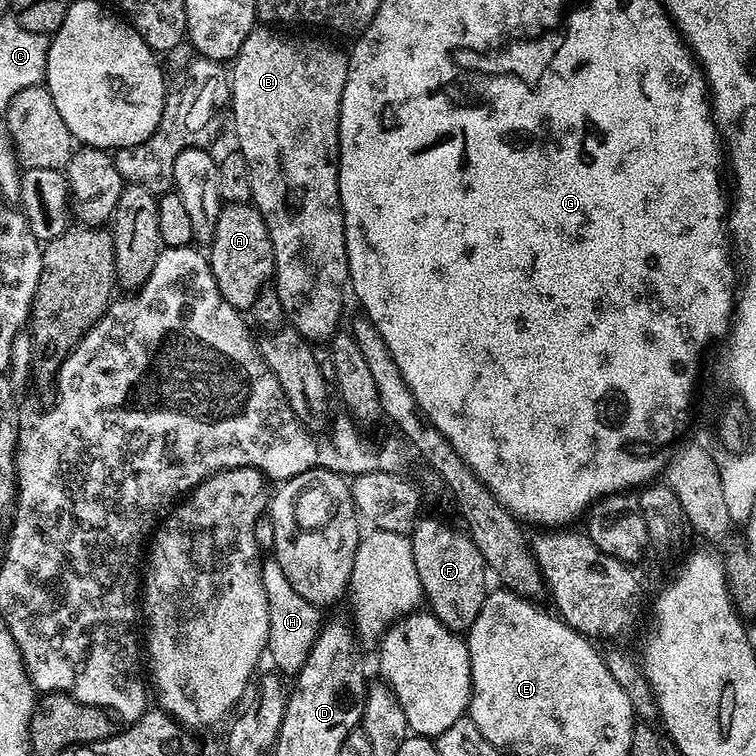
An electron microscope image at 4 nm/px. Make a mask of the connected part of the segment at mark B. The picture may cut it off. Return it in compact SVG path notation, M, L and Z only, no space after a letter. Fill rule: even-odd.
M257 26L257 27L255 27L255 28L253 28L253 29L252 29L252 33L250 33L250 35L248 35L248 37L247 37L247 38L246 38L246 42L242 42L242 50L238 50L238 54L237 54L237 55L236 55L236 57L234 57L234 59L233 59L233 60L232 60L232 61L231 61L231 64L230 64L230 83L231 83L231 86L232 86L232 94L231 94L231 97L230 97L230 113L231 113L231 112L232 112L232 124L233 124L233 126L234 126L234 127L236 127L236 144L235 144L235 147L236 147L236 148L237 148L237 149L238 149L238 151L240 151L240 152L241 152L241 154L242 154L242 155L243 155L243 156L244 156L244 157L245 157L245 158L246 158L246 163L248 163L248 165L249 165L249 166L250 166L250 190L251 190L251 191L252 191L252 198L251 198L251 203L252 203L252 204L253 204L253 205L254 205L254 206L255 206L255 208L257 208L257 210L258 210L258 211L259 211L259 212L260 212L260 213L261 213L261 214L262 214L262 218L263 218L263 219L264 219L264 221L265 221L265 222L266 222L266 230L267 230L267 231L268 231L268 233L269 233L269 234L270 234L270 242L271 242L271 243L272 243L272 245L273 245L273 246L274 246L274 262L275 262L275 263L276 263L276 271L275 271L275 273L274 273L274 287L275 287L275 290L276 290L276 293L277 293L277 294L278 294L278 298L282 298L282 310L283 310L283 311L284 311L284 314L285 314L285 317L286 317L286 320L287 320L287 323L288 323L288 324L289 324L289 325L291 325L291 327L293 327L293 328L296 328L296 329L298 329L298 331L300 331L300 332L301 332L301 333L302 333L302 334L303 334L303 336L304 336L304 339L305 339L305 340L307 340L307 341L309 341L309 342L324 342L324 341L327 341L327 340L328 340L328 339L329 339L329 337L331 337L331 336L332 336L332 335L333 335L333 333L335 333L335 332L336 332L336 331L337 331L337 329L339 329L339 328L340 328L340 327L341 327L341 324L340 324L340 311L342 311L342 310L343 310L343 308L344 308L344 292L345 292L345 296L346 296L346 289L347 289L347 288L348 288L348 287L349 287L349 284L350 284L350 281L349 281L349 278L348 278L348 255L347 255L347 254L346 254L346 234L345 234L345 233L344 233L344 211L343 211L343 210L342 210L342 206L341 206L341 205L340 205L340 107L341 107L341 106L342 106L342 90L346 90L346 78L347 78L347 77L348 77L348 52L347 52L347 51L345 51L345 49L343 49L343 50L342 50L342 49L340 49L340 48L335 48L335 46L334 46L334 45L332 45L332 44L327 44L327 42L326 42L326 41L324 41L324 40L315 40L315 38L314 38L314 37L312 37L312 36L315 36L315 35L312 35L312 34L304 34L304 35L308 35L308 36L291 36L291 34L290 34L290 33L288 33L288 32L291 32L291 31L288 31L288 30L277 30L277 29L276 29L276 28L275 28L275 27L272 27L272 26Z

